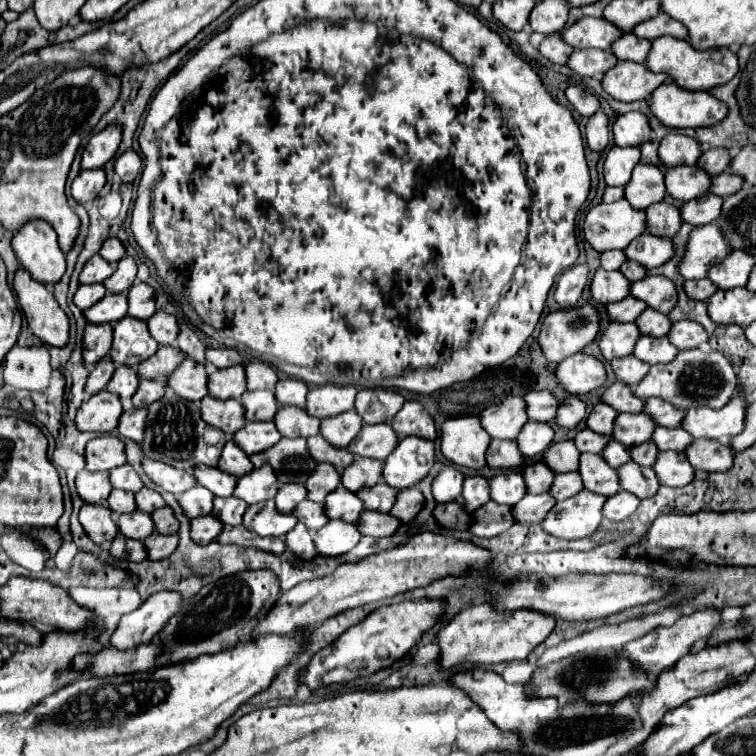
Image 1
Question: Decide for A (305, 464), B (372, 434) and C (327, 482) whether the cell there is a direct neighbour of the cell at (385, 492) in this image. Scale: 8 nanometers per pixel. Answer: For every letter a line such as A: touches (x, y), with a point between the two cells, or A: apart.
A: apart
B: apart
C: apart

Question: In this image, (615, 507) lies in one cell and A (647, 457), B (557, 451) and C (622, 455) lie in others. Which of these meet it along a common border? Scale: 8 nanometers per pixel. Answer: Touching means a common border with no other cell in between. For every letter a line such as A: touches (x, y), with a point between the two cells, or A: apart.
A: apart
B: apart
C: apart

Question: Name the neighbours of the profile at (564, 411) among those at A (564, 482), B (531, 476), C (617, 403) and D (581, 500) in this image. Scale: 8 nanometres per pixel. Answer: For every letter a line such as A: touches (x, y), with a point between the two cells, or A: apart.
A: apart
B: apart
C: apart
D: apart

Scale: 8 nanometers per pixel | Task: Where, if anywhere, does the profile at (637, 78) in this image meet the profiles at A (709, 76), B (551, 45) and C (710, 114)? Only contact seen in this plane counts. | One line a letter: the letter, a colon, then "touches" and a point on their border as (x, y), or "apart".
A: touches (656, 72)
B: apart
C: touches (656, 88)

